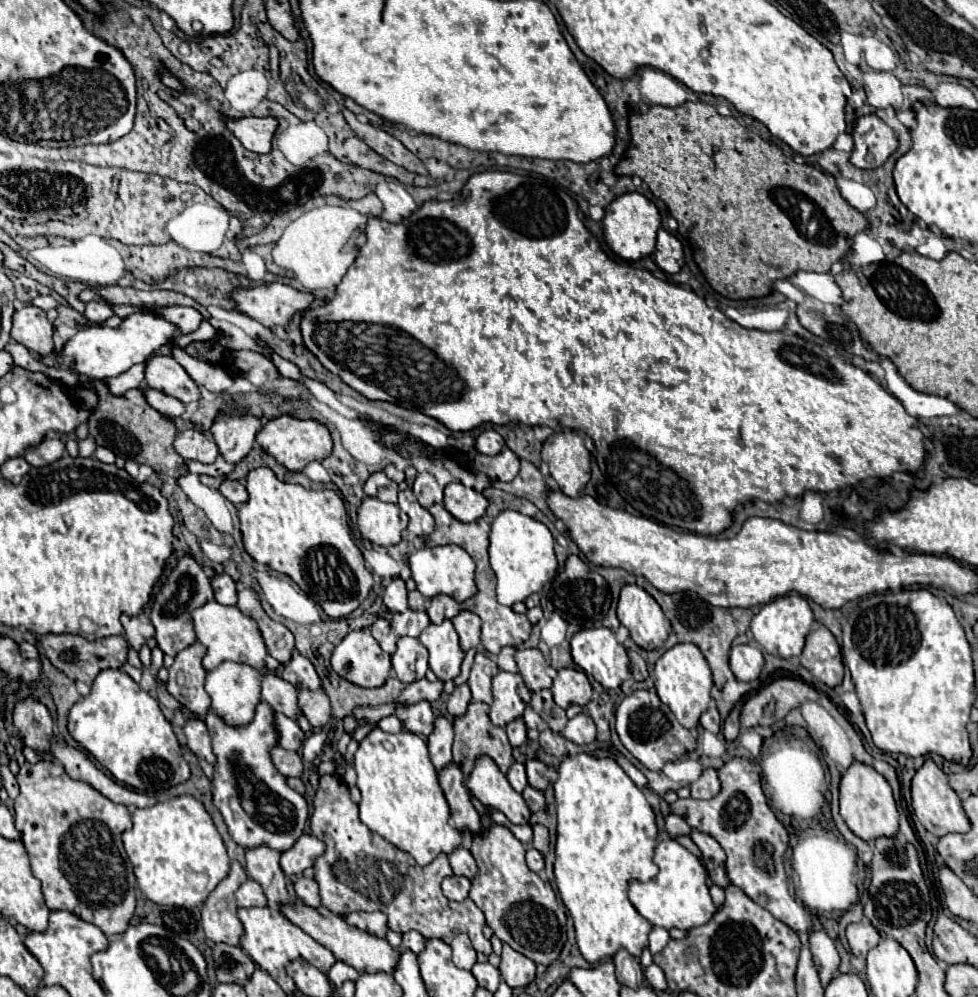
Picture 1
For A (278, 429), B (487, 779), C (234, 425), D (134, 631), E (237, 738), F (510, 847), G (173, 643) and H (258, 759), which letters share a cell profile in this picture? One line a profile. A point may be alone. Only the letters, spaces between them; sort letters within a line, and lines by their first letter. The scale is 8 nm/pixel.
A
B
C
D
E H
F
G

